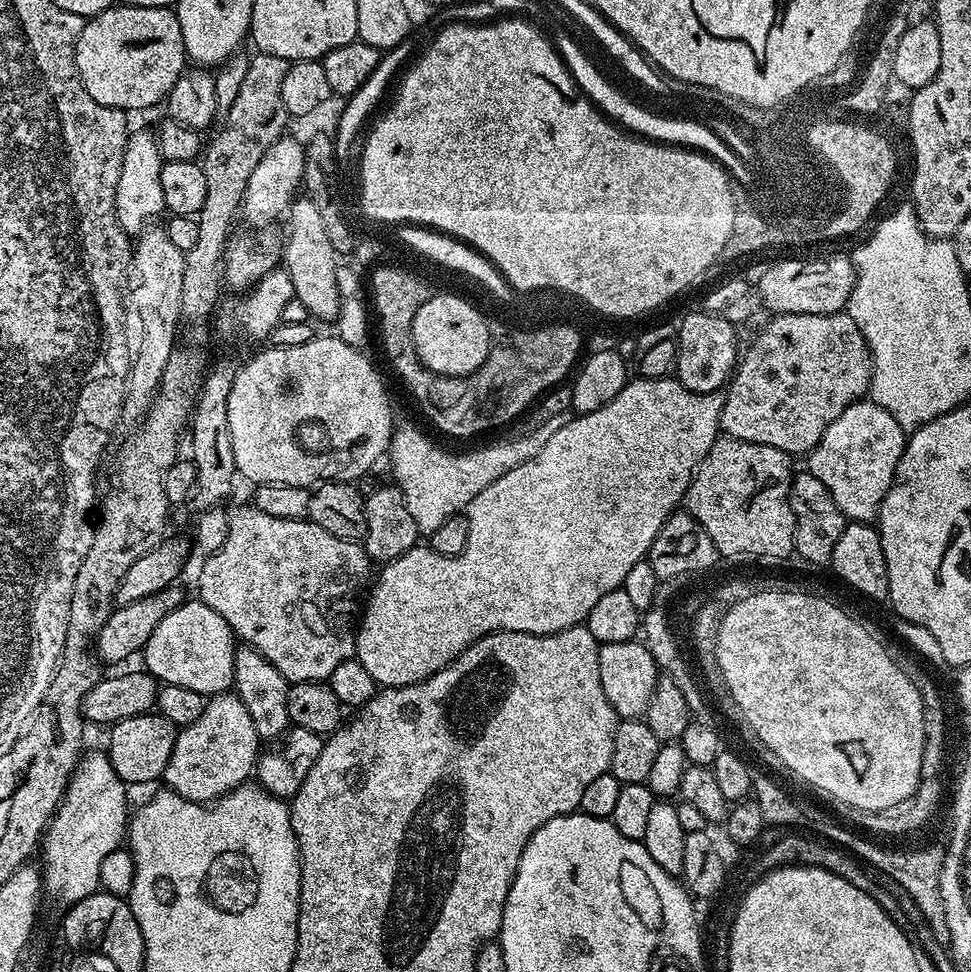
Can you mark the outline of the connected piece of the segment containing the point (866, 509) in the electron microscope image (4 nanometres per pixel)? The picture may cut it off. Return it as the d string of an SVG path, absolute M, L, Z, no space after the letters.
M865 398L856 401L854 404L848 404L846 410L842 410L842 414L838 414L838 418L834 418L834 422L830 422L830 426L826 426L826 434L822 434L822 438L812 447L812 451L807 453L806 464L807 471L814 474L814 478L818 478L818 482L822 482L822 486L826 486L826 490L830 490L830 498L834 498L834 502L838 506L838 510L842 510L845 518L852 522L872 522L879 517L880 507L886 498L886 494L892 489L896 478L896 467L904 453L906 443L906 430L902 426L898 426L898 422L894 422L894 418L886 410L882 410L882 406L878 406L872 399Z

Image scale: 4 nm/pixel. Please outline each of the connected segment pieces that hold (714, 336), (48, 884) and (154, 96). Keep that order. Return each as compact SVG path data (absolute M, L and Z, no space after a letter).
M703 310L692 312L684 321L679 321L675 379L683 387L685 384L692 394L721 391L738 363L736 332L737 329L730 322L726 322L726 318L718 318Z
M103 751L81 755L79 764L68 778L64 796L42 833L42 843L38 848L43 887L47 895L49 892L63 906L77 904L101 887L99 867L102 860L126 840L130 823L127 791L129 789L118 778Z
M120 2L99 12L85 23L78 38L76 69L86 94L107 108L123 108L133 114L139 108L154 107L159 100L167 101L171 88L186 71L182 26L178 26L175 11Z

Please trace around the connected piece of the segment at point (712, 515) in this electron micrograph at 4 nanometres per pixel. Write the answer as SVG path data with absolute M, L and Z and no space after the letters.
M731 438L717 439L702 458L688 487L686 511L710 534L723 559L768 564L793 555L796 515L788 495L794 467L788 460L789 453L774 446Z

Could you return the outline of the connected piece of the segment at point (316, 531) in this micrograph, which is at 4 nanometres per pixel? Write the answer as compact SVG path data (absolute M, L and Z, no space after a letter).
M255 506L247 507L229 515L230 534L226 534L222 550L203 561L199 599L210 606L210 610L222 614L232 627L232 635L247 647L258 650L258 654L262 654L262 658L266 658L266 662L270 662L270 666L292 684L327 681L336 667L353 659L356 654L358 613L373 575L373 565L364 545L355 540L334 538L334 534L322 530L322 526L307 518L270 518L270 514L262 514L262 510Z

